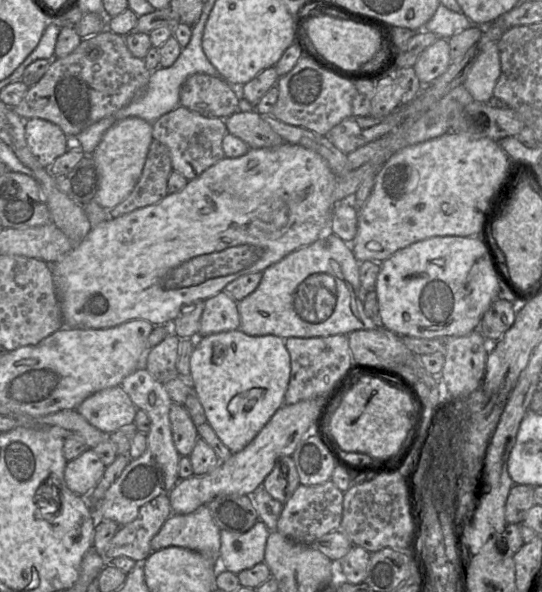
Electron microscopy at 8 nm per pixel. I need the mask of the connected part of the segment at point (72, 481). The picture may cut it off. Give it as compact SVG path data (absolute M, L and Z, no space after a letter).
M87 449L77 458L68 461L64 471L67 487L75 494L86 498L103 477L106 466L98 455Z

